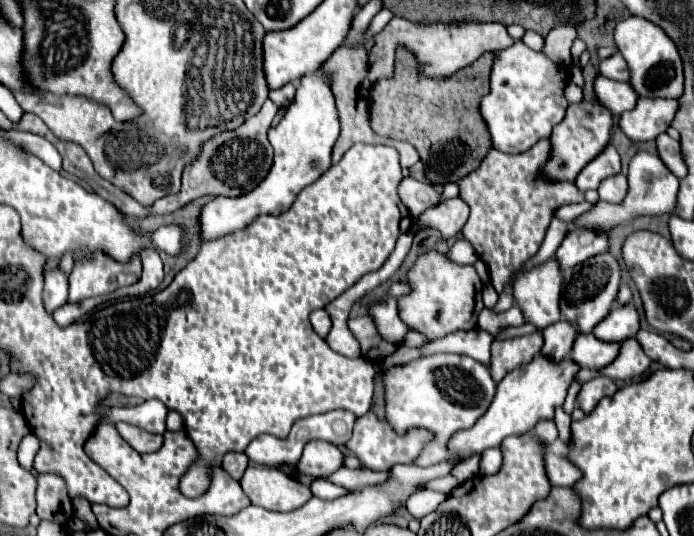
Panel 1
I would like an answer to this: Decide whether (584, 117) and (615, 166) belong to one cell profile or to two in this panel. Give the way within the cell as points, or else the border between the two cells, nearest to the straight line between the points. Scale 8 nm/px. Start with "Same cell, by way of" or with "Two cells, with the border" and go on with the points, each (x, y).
Two cells, with the border (575, 181), (579, 172), (591, 160), (599, 156), (610, 143)

